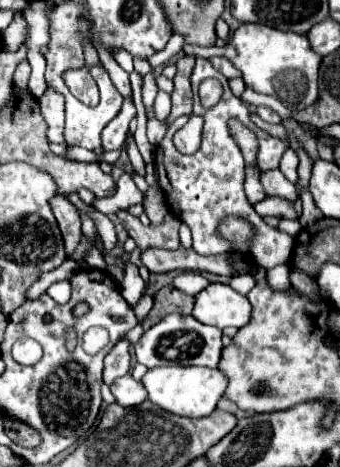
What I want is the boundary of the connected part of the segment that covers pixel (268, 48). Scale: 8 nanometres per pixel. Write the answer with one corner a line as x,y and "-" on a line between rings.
243,23
231,35
229,41
235,53
229,53
229,43
227,47
215,45
199,47
186,44
183,46
183,51
186,55
195,58
227,57
243,73
243,81
247,87
251,87
257,93
279,97
283,105
289,109
305,109
315,103
319,65
323,57
311,49
307,35
299,35
293,31
279,31
275,27
267,27
261,23

